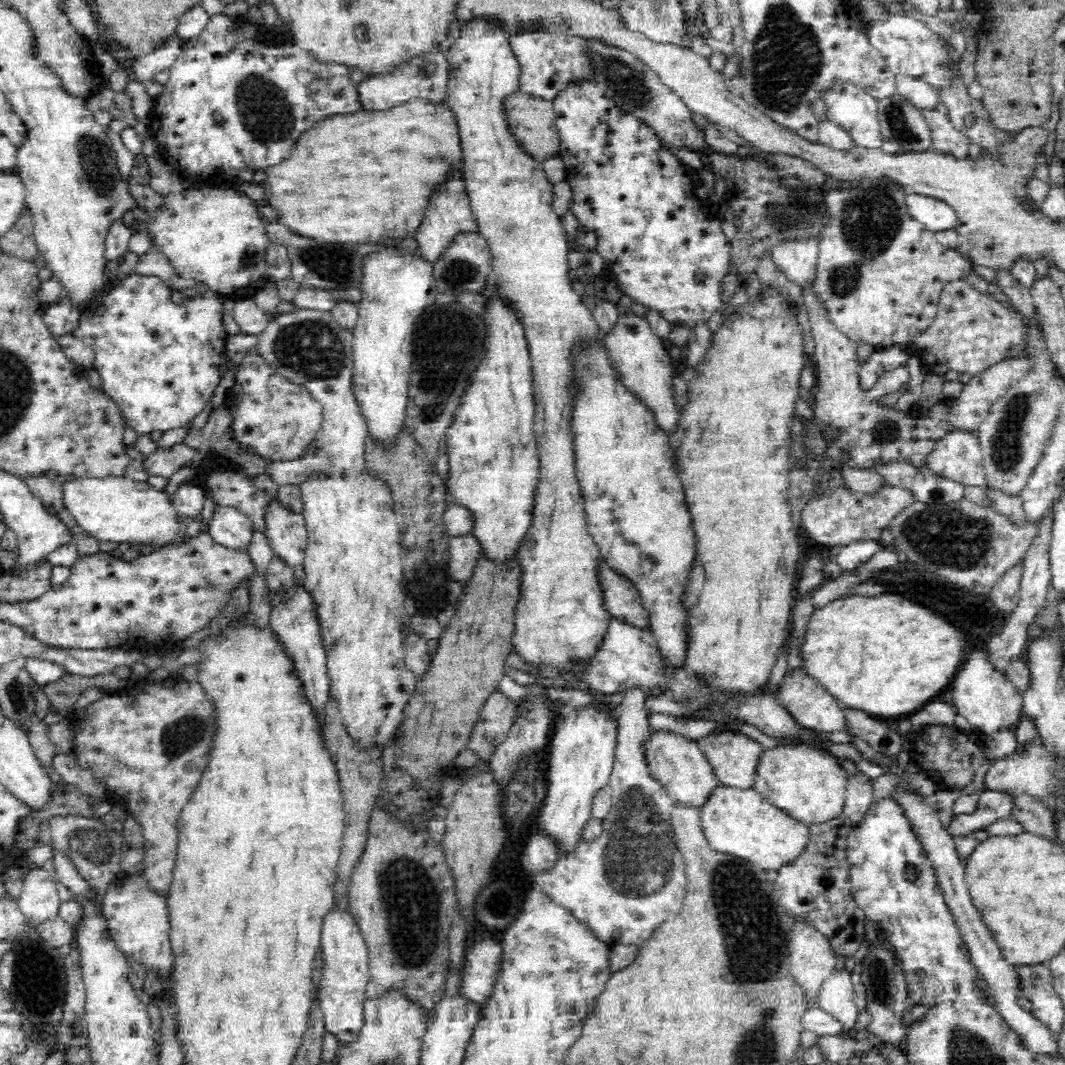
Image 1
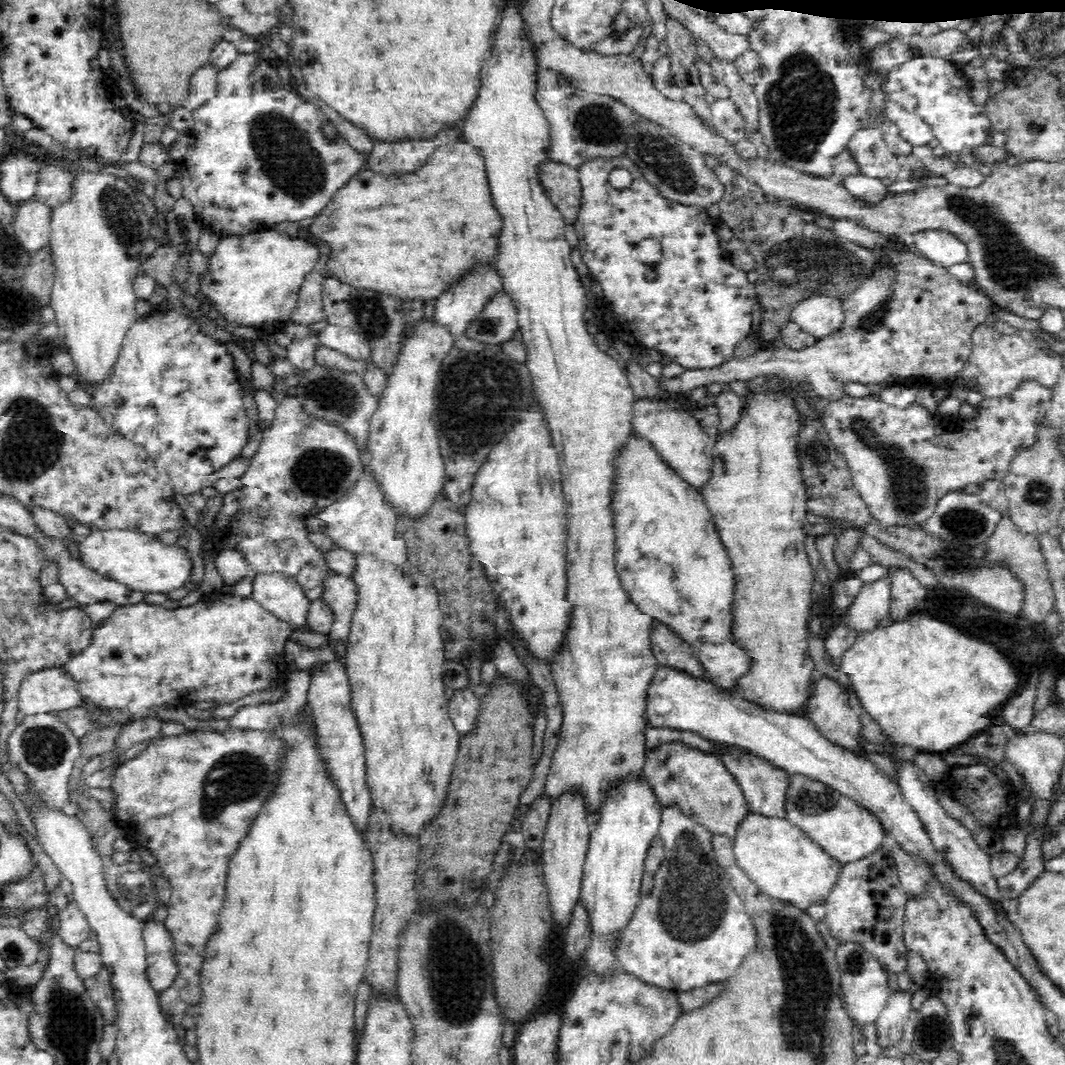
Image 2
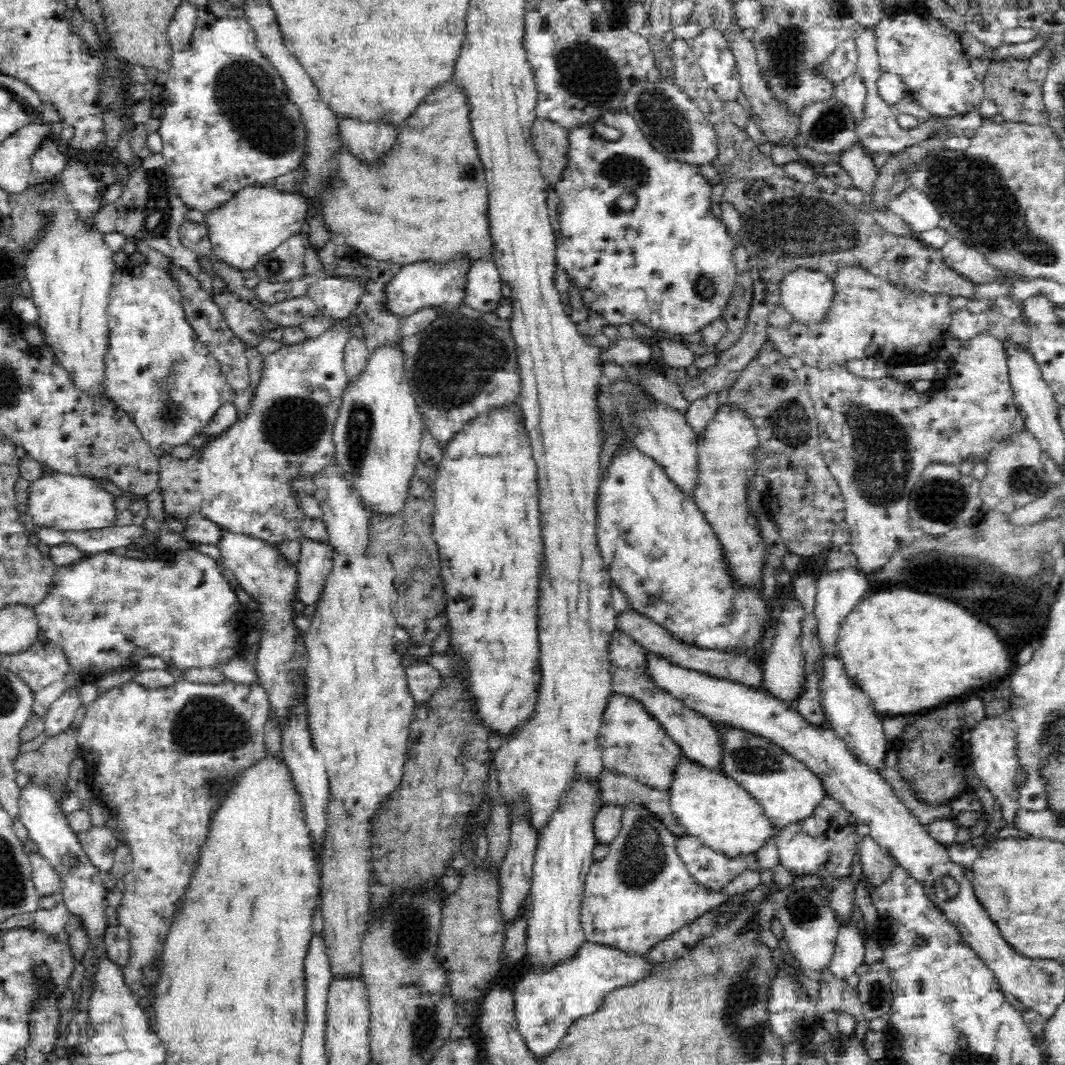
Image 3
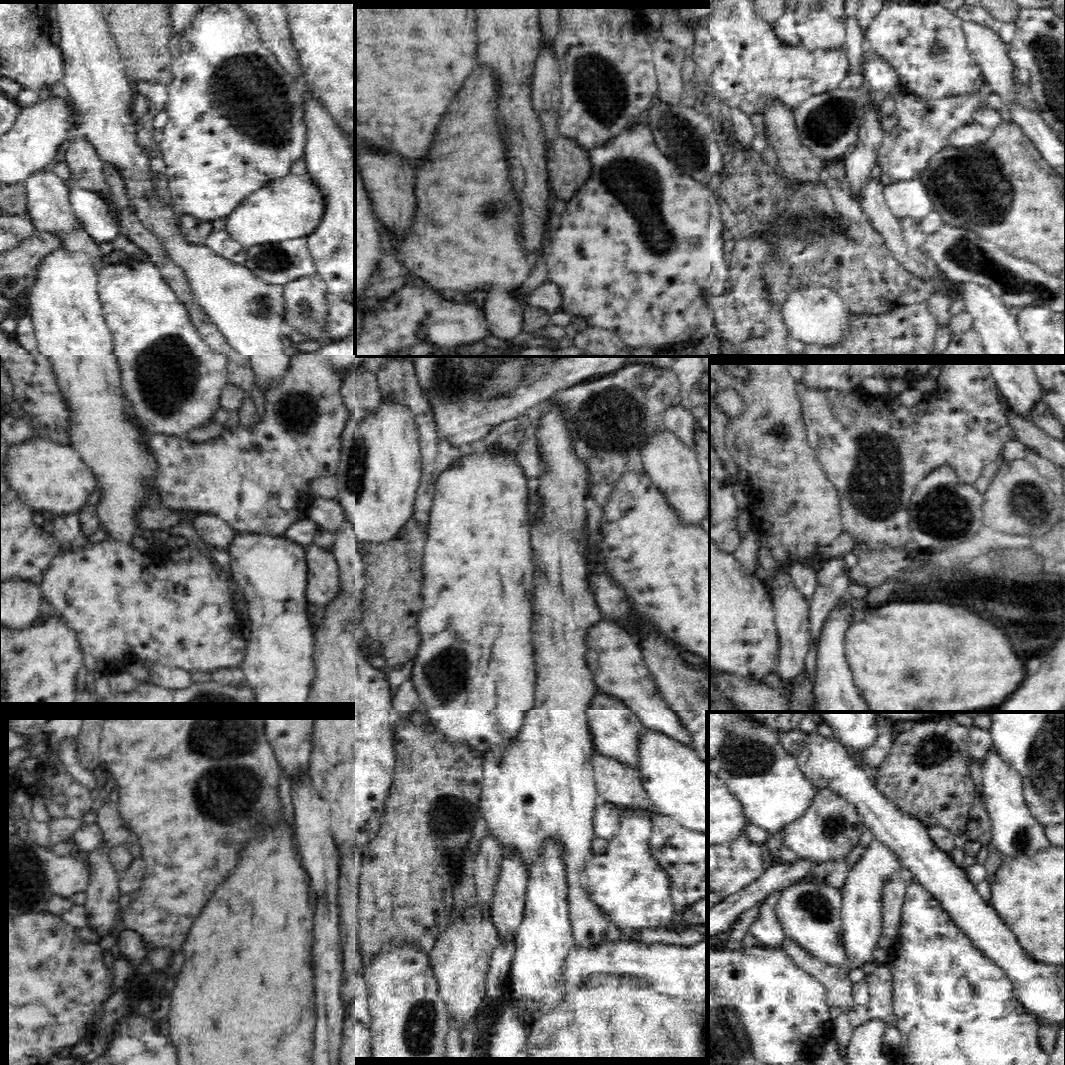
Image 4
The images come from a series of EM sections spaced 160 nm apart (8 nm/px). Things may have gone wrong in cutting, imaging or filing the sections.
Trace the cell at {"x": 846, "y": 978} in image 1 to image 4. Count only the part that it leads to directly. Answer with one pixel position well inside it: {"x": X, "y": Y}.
{"x": 861, "y": 912}

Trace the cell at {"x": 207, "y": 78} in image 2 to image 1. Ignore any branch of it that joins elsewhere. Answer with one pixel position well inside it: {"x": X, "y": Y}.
{"x": 144, "y": 69}

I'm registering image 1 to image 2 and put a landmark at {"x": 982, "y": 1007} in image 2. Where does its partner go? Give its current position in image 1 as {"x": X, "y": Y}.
{"x": 929, "y": 966}

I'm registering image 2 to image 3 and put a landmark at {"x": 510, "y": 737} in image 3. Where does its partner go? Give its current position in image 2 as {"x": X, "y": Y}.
{"x": 555, "y": 780}

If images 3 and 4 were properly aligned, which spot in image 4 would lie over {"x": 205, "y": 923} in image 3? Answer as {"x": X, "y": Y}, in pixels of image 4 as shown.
{"x": 221, "y": 924}

